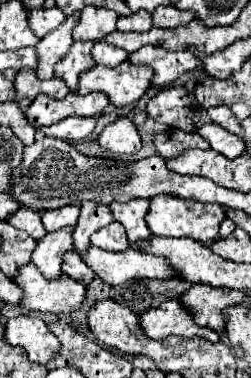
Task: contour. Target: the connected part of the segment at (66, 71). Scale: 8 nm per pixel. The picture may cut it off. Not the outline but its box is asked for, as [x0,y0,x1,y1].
[55,42,95,92]

